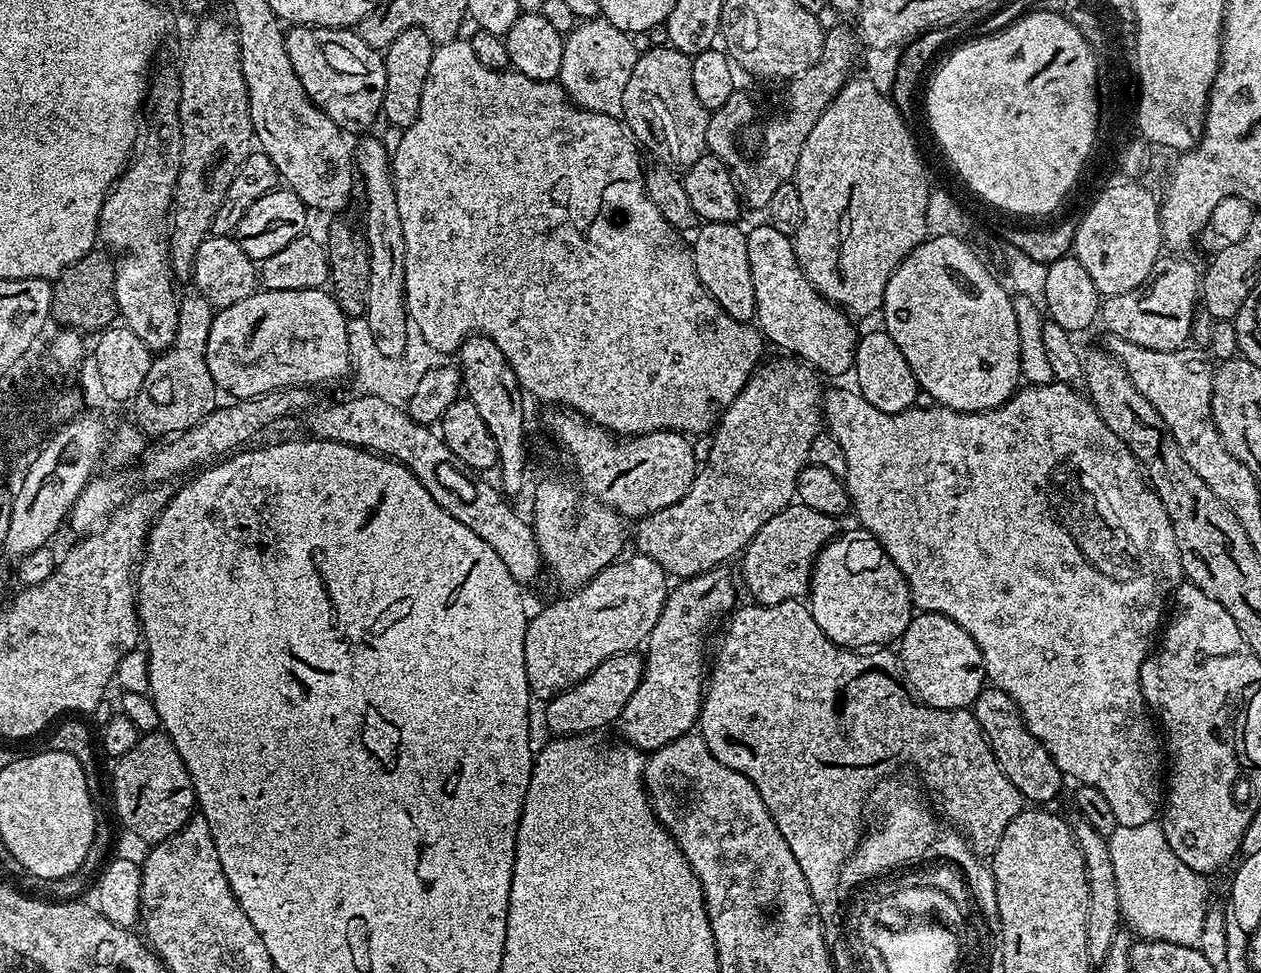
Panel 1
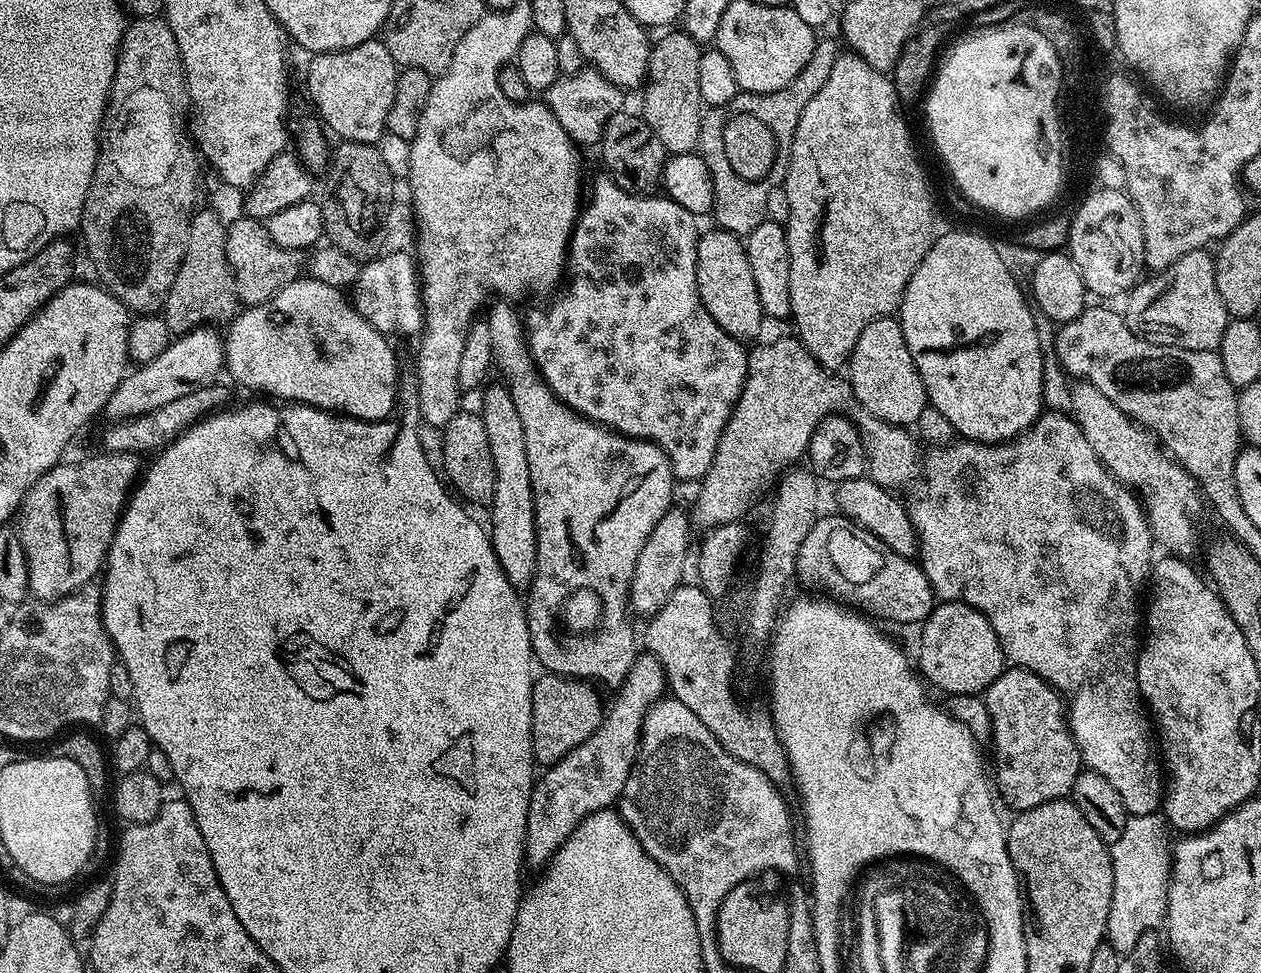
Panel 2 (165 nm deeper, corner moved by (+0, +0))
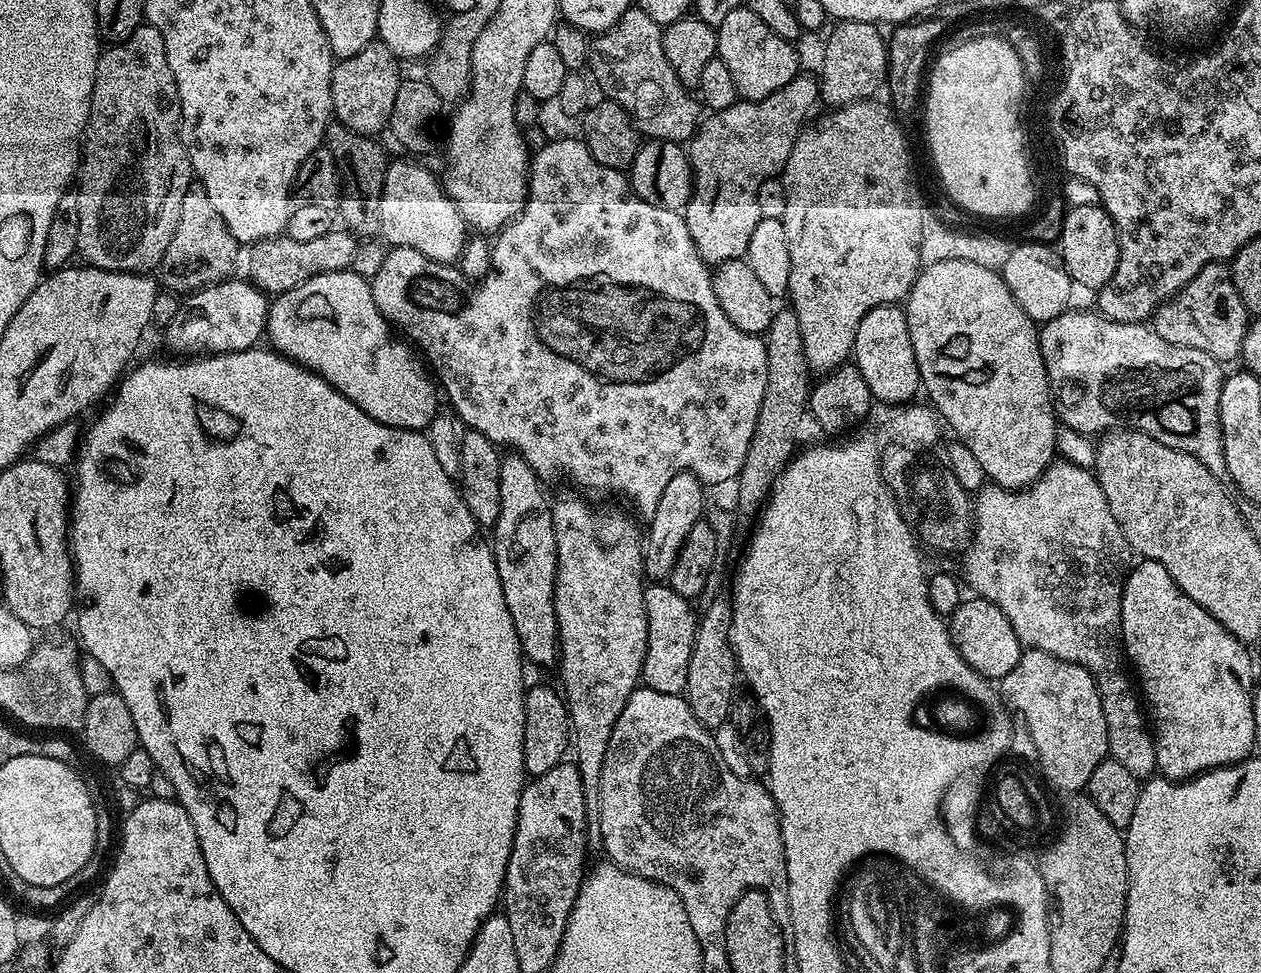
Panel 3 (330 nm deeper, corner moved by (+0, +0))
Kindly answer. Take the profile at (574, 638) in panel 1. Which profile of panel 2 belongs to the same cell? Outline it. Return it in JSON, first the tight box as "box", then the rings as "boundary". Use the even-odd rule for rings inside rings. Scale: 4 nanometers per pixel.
{"box":[629,507,691,616],"boundary":[[[672,507],[659,519],[657,526],[651,531],[650,538],[642,548],[635,564],[634,578],[629,592],[629,605],[636,613],[651,616],[666,604],[670,594],[678,588],[683,581],[682,574],[686,564],[686,554],[690,542],[691,519],[686,512]]]}

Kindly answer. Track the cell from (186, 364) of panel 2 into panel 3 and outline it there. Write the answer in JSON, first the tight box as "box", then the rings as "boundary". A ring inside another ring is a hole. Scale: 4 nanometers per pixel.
{"box":[164,278,270,358],"boundary":[[[231,278],[217,284],[207,284],[191,293],[181,303],[178,314],[166,325],[164,340],[180,358],[195,358],[201,354],[241,352],[261,343],[268,326],[270,300],[251,279]]]}

